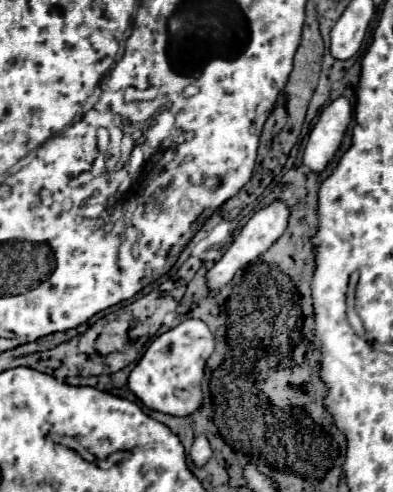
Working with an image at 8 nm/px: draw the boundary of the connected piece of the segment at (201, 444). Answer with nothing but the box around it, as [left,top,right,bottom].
[191,435,211,467]

